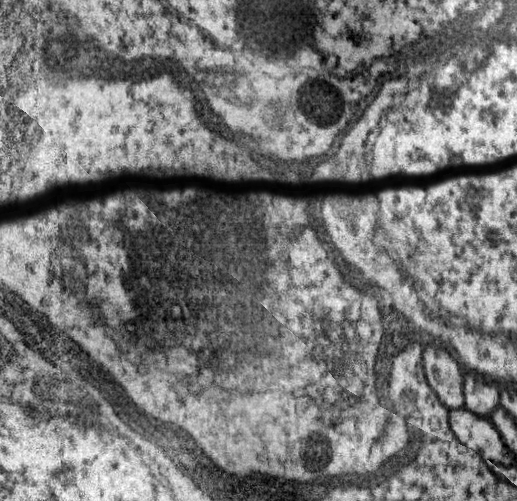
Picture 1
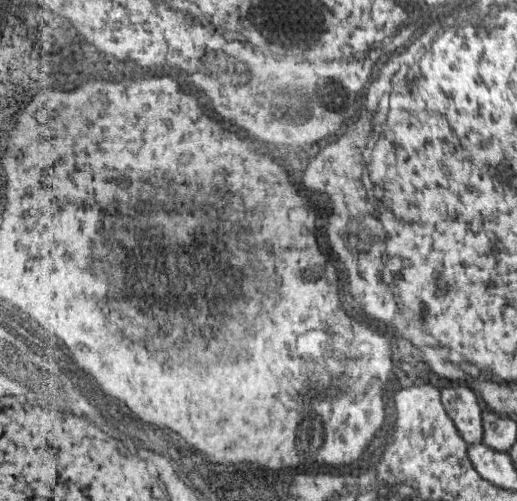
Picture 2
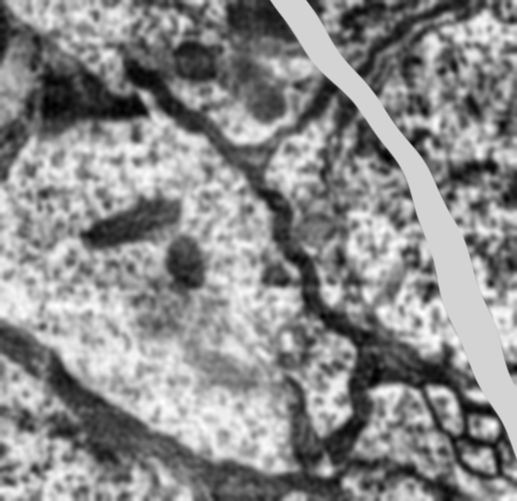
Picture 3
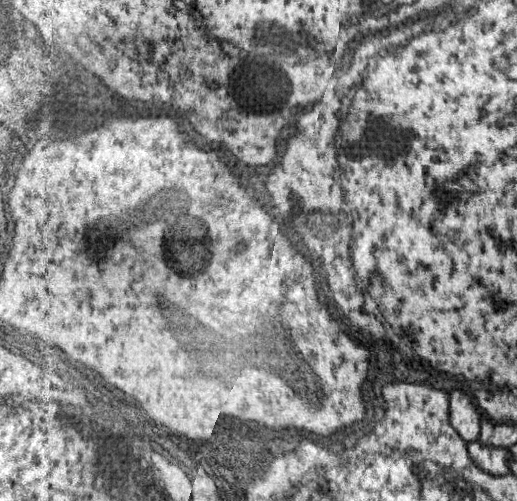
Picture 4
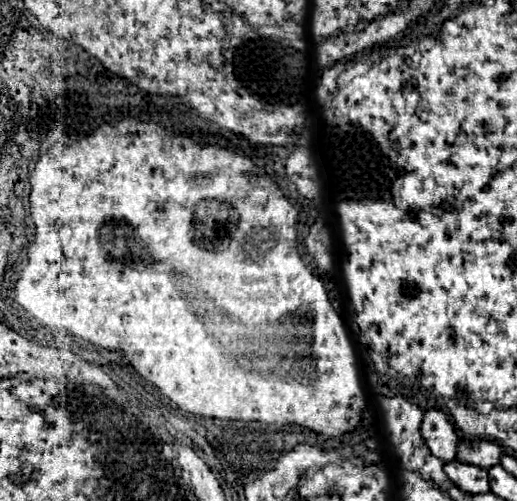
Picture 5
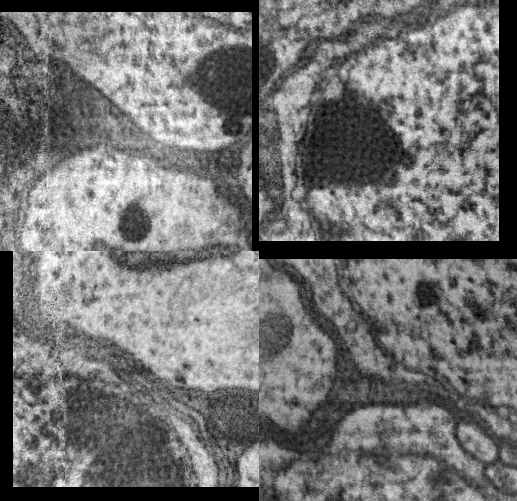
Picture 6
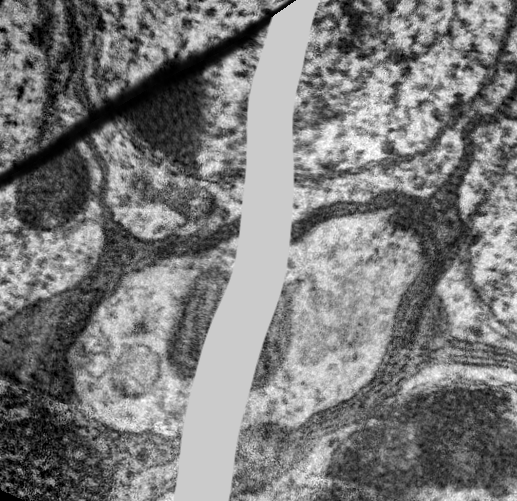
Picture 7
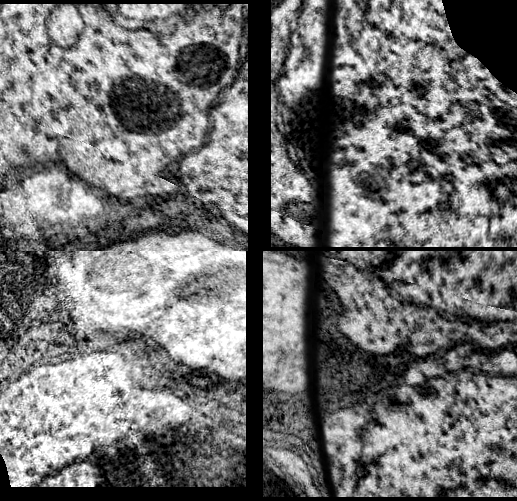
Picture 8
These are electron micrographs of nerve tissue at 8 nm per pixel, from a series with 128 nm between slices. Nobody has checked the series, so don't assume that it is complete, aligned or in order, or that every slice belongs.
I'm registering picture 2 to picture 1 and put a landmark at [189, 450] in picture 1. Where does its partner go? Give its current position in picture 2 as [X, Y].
[179, 461]

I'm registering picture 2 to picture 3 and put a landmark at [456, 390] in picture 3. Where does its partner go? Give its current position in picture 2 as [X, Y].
[478, 400]

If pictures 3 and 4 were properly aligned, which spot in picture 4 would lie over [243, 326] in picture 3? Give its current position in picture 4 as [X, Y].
[240, 312]

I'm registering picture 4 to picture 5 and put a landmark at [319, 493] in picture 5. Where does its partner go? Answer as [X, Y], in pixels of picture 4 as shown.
[310, 487]

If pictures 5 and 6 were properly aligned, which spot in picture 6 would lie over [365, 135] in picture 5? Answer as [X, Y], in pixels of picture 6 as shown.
[376, 115]

